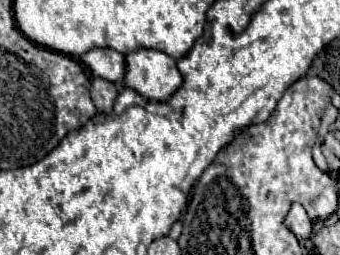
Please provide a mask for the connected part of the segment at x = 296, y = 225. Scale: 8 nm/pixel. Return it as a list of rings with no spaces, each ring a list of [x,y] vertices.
[[[293,203],[291,205],[291,211],[287,213],[287,227],[297,235],[297,237],[309,237],[313,233],[313,223],[307,215],[307,211],[299,205],[299,203]]]

